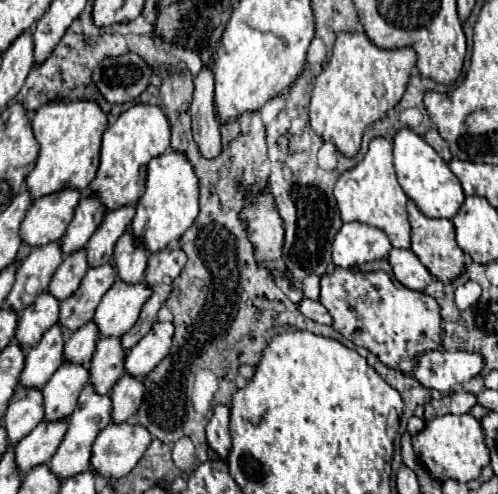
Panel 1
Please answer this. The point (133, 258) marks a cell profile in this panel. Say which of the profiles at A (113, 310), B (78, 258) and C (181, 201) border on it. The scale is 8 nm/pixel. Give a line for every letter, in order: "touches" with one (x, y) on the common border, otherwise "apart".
A: touches (129, 282)
B: apart
C: touches (138, 242)

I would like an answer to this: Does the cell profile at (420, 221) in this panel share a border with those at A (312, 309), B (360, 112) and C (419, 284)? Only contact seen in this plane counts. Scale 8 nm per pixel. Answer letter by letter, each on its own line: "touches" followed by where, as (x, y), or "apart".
A: apart
B: apart
C: touches (421, 263)

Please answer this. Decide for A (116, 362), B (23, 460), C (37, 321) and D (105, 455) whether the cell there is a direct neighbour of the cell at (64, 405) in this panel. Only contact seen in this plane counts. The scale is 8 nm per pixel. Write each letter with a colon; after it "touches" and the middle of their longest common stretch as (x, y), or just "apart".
A: touches (88, 373)
B: touches (56, 421)
C: apart
D: apart

